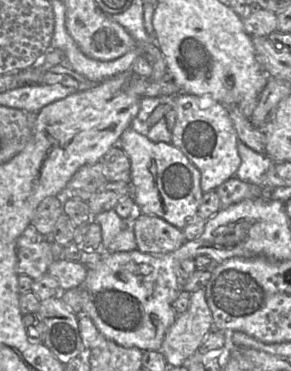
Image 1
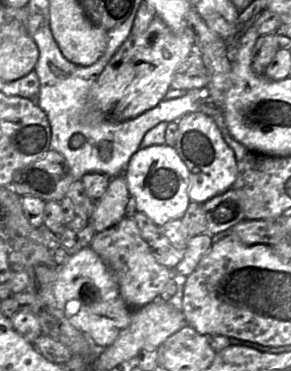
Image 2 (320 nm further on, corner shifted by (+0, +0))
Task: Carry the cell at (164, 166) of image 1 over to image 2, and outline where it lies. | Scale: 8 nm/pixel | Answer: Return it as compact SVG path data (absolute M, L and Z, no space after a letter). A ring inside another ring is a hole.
M152 145L132 155L126 170L130 196L136 200L136 209L149 217L157 226L172 220L181 220L190 204L190 174L174 147Z

